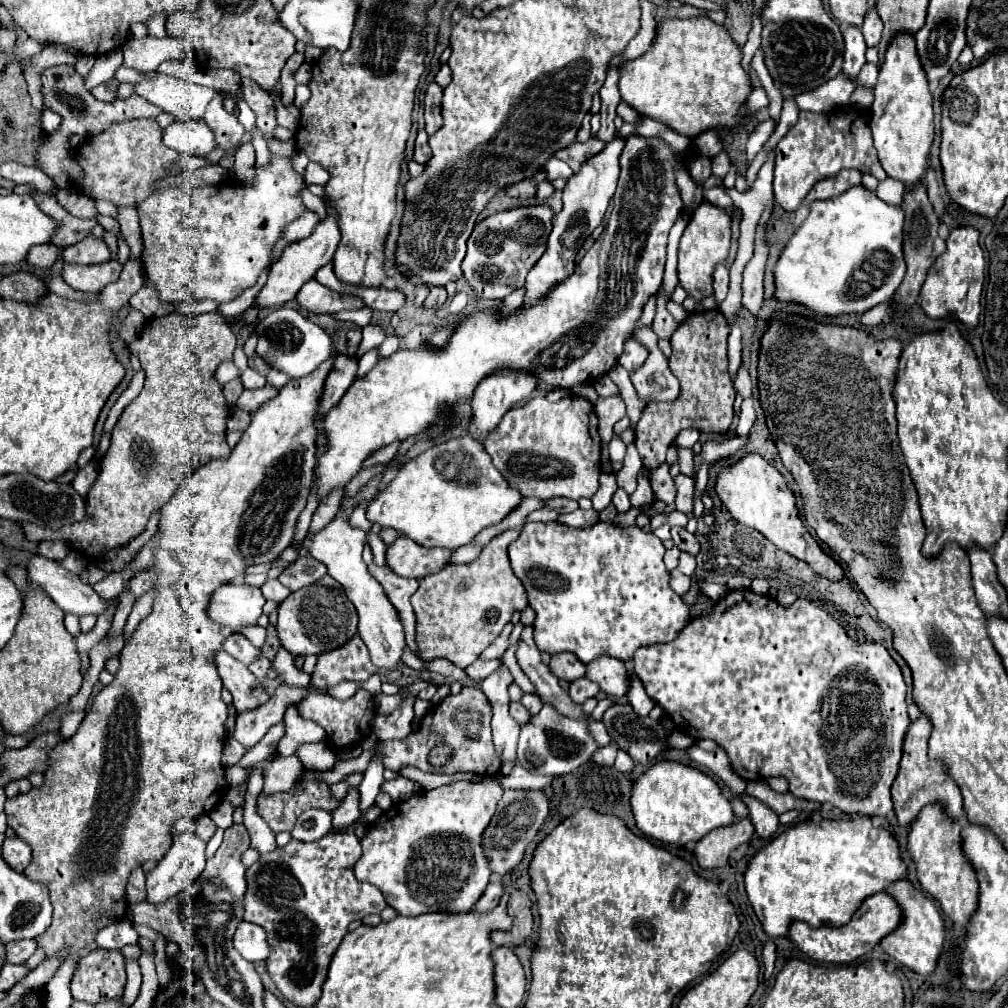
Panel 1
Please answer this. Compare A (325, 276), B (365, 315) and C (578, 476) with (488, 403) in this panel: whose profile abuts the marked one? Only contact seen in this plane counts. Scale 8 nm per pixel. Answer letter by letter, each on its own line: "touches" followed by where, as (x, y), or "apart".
A: apart
B: apart
C: touches (503, 417)

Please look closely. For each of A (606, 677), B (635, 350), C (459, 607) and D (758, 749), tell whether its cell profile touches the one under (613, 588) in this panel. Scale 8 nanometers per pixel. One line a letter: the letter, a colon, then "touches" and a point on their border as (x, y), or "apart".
A: touches (609, 656)
B: apart
C: touches (513, 570)
D: touches (659, 642)

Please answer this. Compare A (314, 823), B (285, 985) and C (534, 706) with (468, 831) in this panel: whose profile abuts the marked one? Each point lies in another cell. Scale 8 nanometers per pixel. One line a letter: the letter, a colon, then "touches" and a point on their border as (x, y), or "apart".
A: apart
B: touches (365, 881)
C: apart

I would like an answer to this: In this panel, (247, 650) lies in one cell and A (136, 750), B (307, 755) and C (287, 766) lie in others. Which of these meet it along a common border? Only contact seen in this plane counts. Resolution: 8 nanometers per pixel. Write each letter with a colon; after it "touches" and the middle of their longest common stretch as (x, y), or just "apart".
A: touches (225, 639)
B: apart
C: apart

